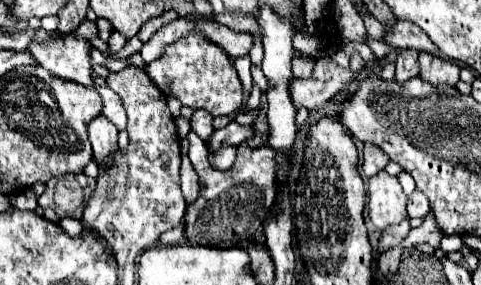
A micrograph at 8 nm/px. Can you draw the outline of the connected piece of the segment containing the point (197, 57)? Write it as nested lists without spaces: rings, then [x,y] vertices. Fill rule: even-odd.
[[[189,33],[187,37],[165,47],[165,53],[149,63],[145,71],[161,91],[169,85],[169,93],[185,107],[205,109],[213,117],[229,115],[243,107],[241,81],[231,65],[231,59],[199,33]]]

